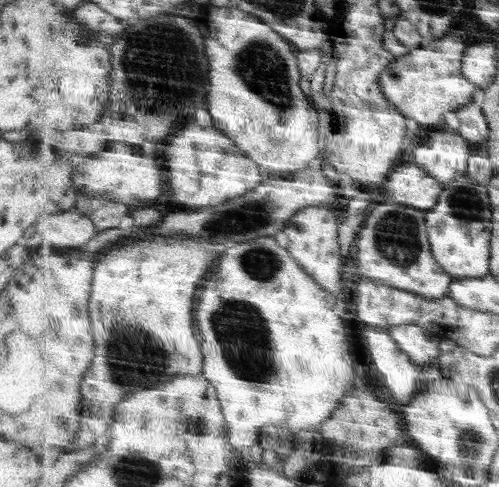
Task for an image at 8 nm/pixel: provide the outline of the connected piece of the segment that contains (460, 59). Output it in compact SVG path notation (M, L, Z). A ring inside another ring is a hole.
M455 30L448 37L423 43L407 55L395 59L380 76L383 92L407 117L423 126L445 126L445 114L457 112L463 106L480 101L482 88L464 73L464 58L471 44L465 34Z

